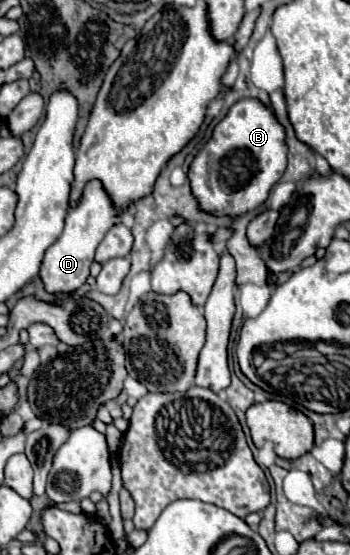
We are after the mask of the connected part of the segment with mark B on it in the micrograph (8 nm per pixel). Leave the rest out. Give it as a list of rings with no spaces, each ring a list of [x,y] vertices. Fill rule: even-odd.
[[[257,99],[237,101],[213,129],[211,139],[189,167],[193,195],[201,209],[215,215],[237,217],[261,205],[287,165],[285,131],[273,111]]]

